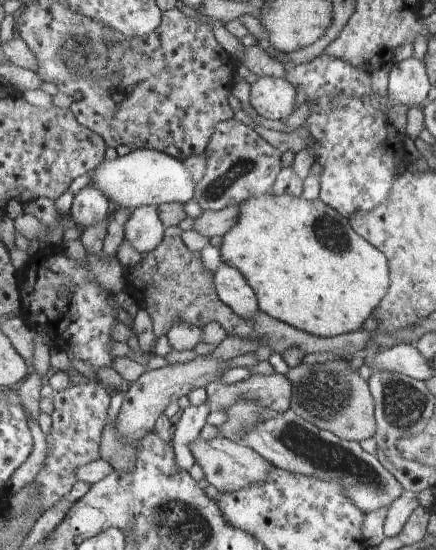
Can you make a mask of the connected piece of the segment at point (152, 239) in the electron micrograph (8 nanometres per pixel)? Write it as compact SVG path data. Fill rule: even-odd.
M142 206L132 211L125 224L124 240L127 240L137 252L149 254L163 242L166 229L157 207Z

